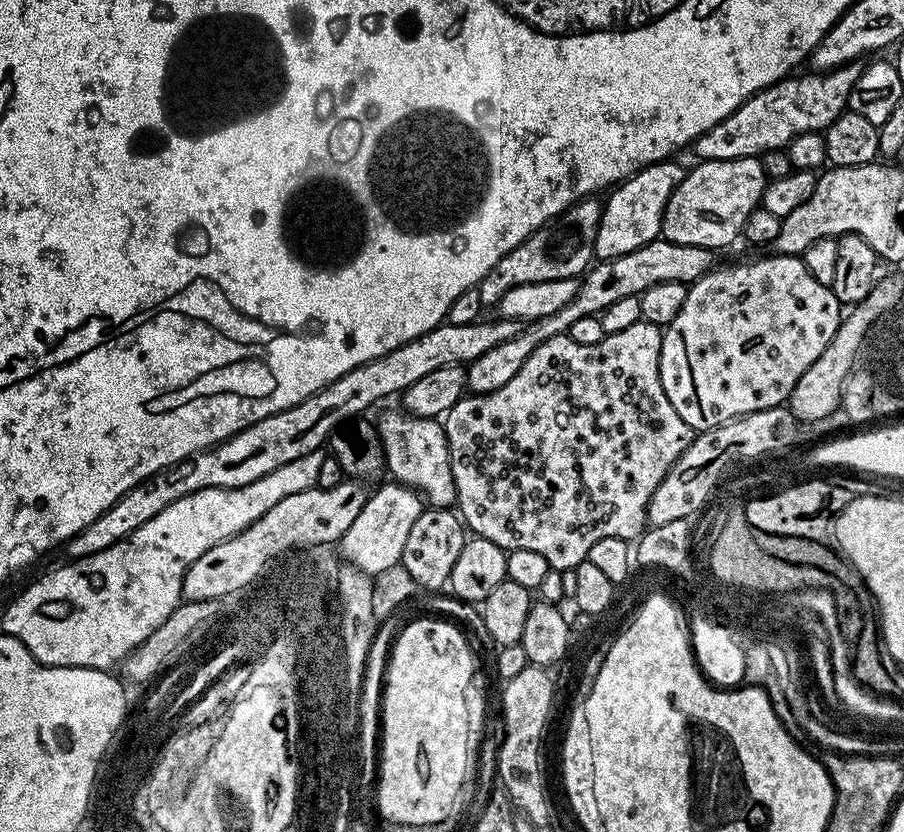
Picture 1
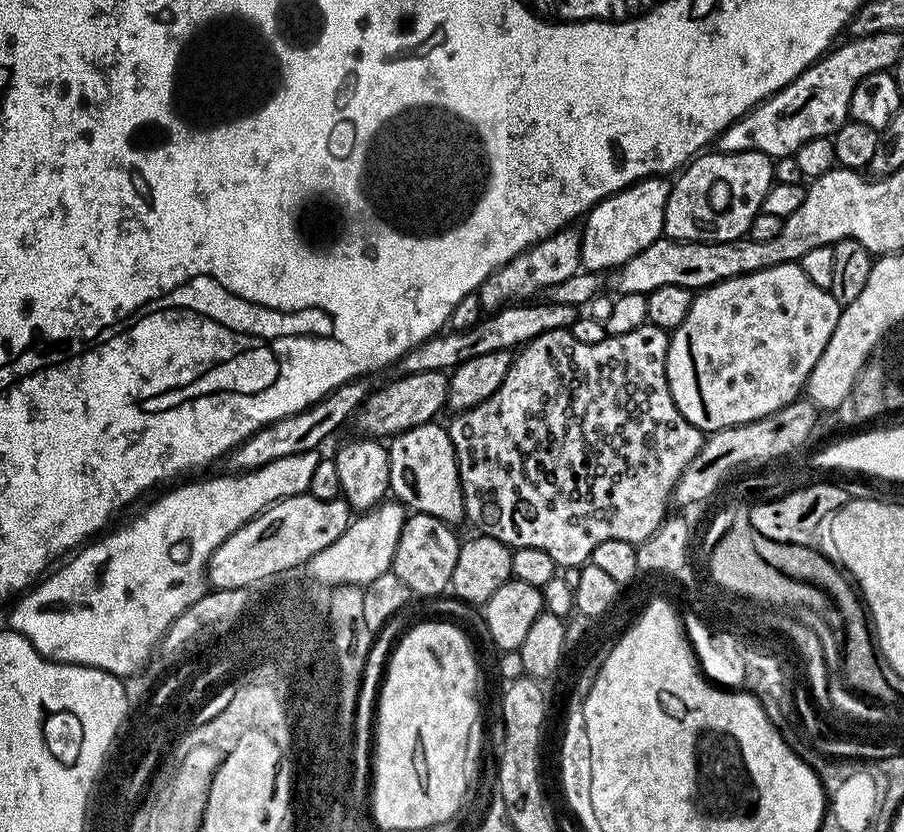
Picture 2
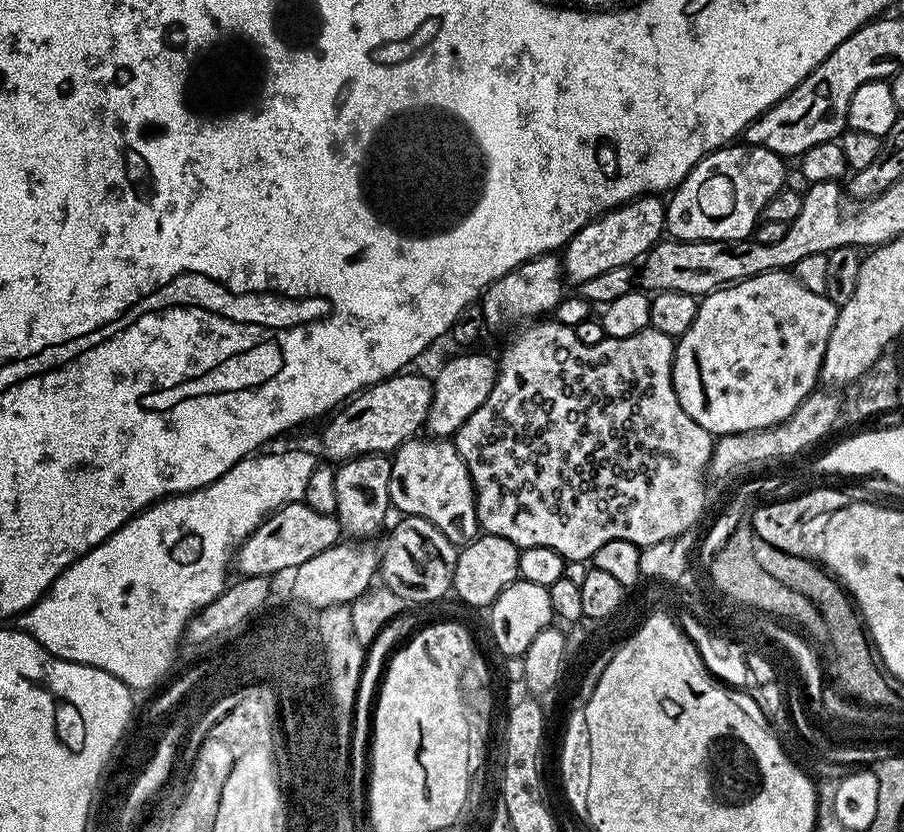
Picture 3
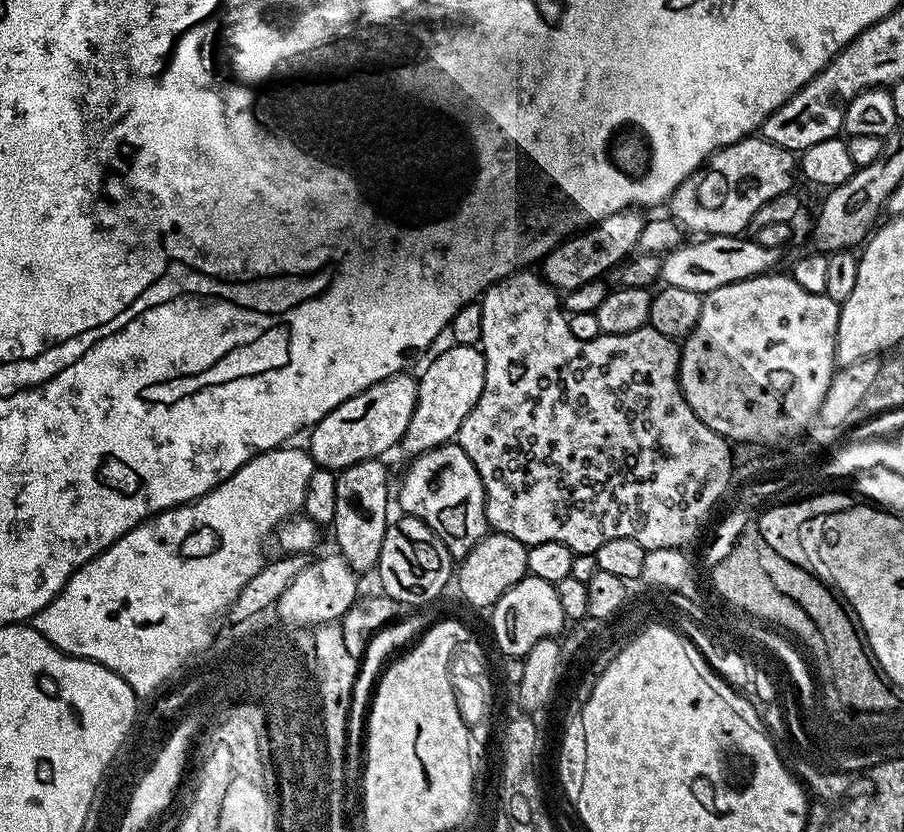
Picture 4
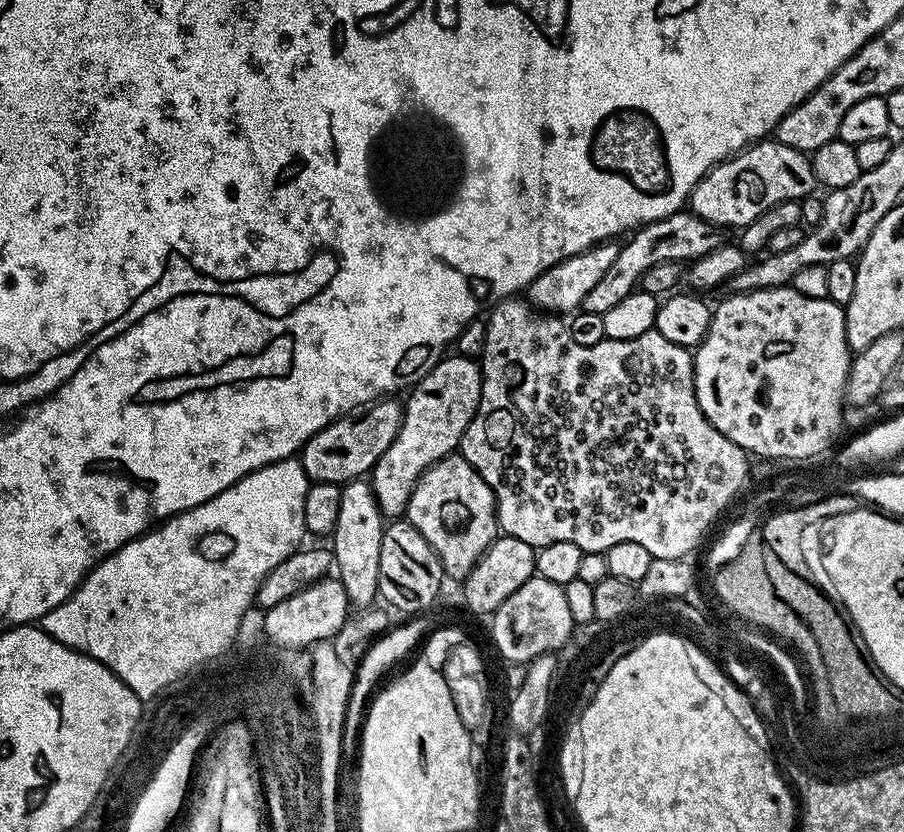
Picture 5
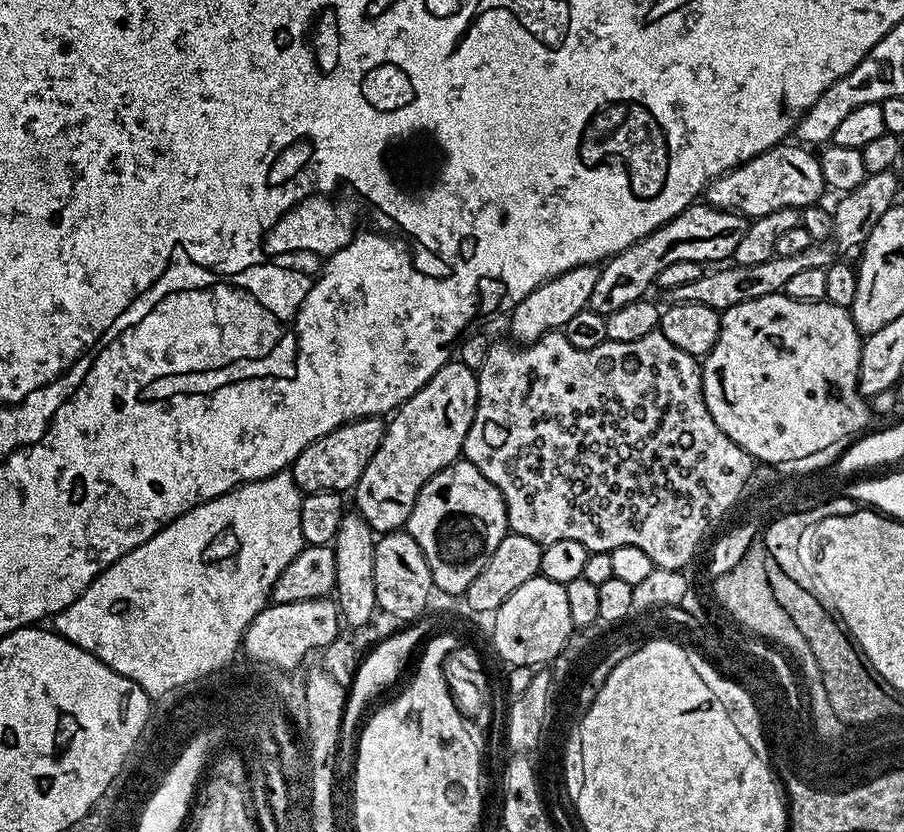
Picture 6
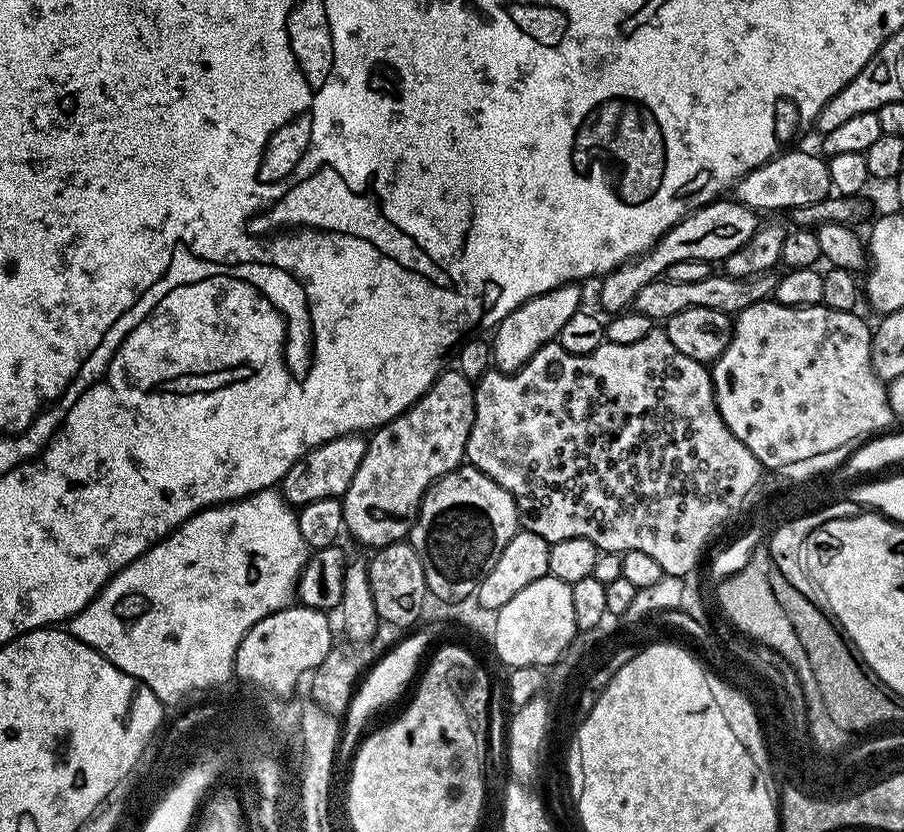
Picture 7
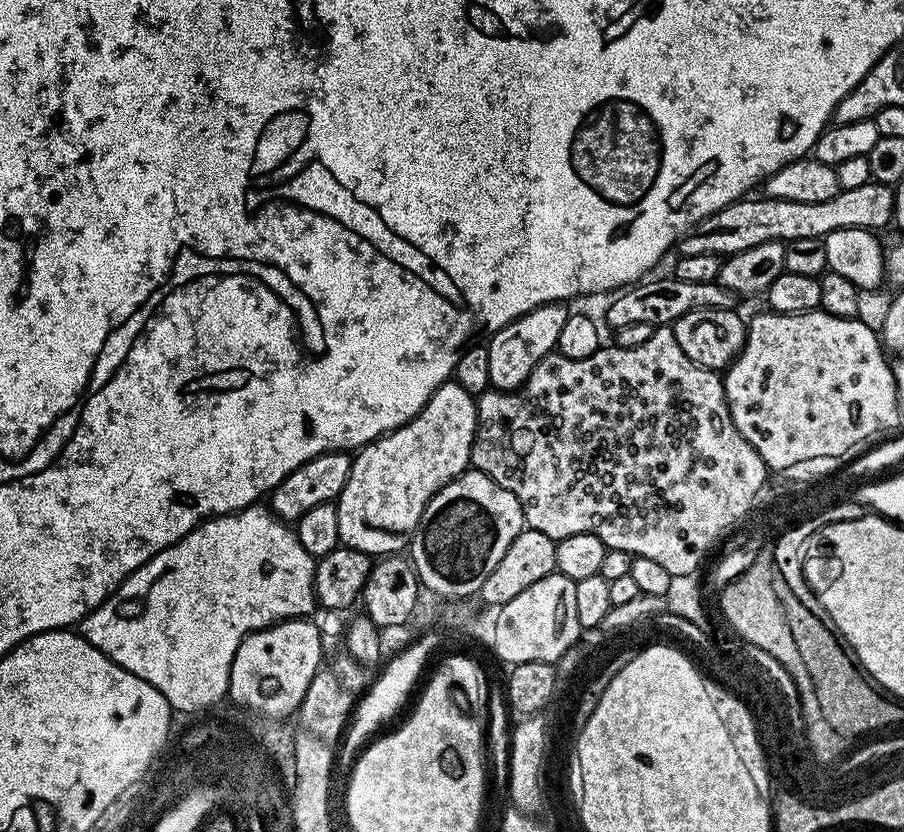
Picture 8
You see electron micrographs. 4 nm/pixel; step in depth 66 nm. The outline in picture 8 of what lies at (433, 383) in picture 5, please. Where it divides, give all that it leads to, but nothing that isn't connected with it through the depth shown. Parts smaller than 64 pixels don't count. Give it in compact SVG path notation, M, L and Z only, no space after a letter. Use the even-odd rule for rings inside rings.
M450 378L436 387L426 406L414 419L388 435L365 444L355 453L350 478L346 478L342 494L334 501L338 510L338 534L343 547L364 552L373 558L400 554L409 547L412 533L430 498L434 498L434 494L438 494L438 490L442 490L442 486L449 484L455 476L469 471L472 443L476 437L476 402L477 397L462 390L462 386Z

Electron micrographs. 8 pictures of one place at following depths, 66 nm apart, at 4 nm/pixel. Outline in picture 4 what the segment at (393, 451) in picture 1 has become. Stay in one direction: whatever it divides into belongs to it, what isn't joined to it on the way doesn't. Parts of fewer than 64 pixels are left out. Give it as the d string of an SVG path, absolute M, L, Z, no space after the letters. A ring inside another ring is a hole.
M449 442L438 446L429 452L415 457L412 464L404 472L404 481L400 484L400 509L405 516L413 516L424 520L426 526L446 546L446 550L453 558L463 558L470 554L470 550L479 540L484 539L489 531L488 519L486 518L486 502L484 501L484 483L466 450L458 442Z

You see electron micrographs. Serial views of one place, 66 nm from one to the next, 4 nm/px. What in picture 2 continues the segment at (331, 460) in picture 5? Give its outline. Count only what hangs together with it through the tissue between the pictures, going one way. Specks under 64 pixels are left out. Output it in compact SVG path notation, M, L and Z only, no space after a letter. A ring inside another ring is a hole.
M419 372L409 376L397 375L397 380L371 393L360 405L354 417L354 425L361 437L391 438L399 432L410 430L435 421L436 416L448 403L448 372Z

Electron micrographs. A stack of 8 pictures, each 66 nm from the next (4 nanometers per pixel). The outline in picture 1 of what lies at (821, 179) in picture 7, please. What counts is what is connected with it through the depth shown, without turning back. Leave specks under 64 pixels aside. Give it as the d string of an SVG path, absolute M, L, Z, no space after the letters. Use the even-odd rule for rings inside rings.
M743 156L733 160L702 160L695 166L697 168L693 172L692 169L685 171L683 182L677 186L674 194L670 194L666 202L660 236L682 246L719 250L741 239L746 218L750 218L754 209L761 207L766 183L764 168L761 161L754 156Z

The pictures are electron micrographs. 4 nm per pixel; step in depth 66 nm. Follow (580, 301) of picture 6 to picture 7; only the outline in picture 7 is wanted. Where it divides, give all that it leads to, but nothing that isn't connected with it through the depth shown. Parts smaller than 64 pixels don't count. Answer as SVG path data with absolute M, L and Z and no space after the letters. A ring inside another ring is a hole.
M579 283L563 284L560 288L550 290L546 294L538 294L515 308L494 329L496 337L491 337L490 340L492 364L501 372L516 372L522 366L526 366L526 362L530 362L530 358L534 358L534 354L538 354L542 346L553 343L568 319L575 312L581 311L580 288Z

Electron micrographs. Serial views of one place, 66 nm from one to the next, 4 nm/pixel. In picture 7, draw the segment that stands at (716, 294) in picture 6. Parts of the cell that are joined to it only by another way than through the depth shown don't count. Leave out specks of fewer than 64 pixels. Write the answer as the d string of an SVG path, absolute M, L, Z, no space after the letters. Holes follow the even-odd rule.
M775 271L763 272L760 276L752 276L749 280L739 280L733 276L713 274L702 278L702 282L674 282L661 278L654 282L646 282L642 290L638 290L632 299L631 307L638 314L646 314L654 322L666 322L681 310L690 310L694 306L706 306L710 310L735 314L746 310L746 306L769 299L775 293L780 276Z

